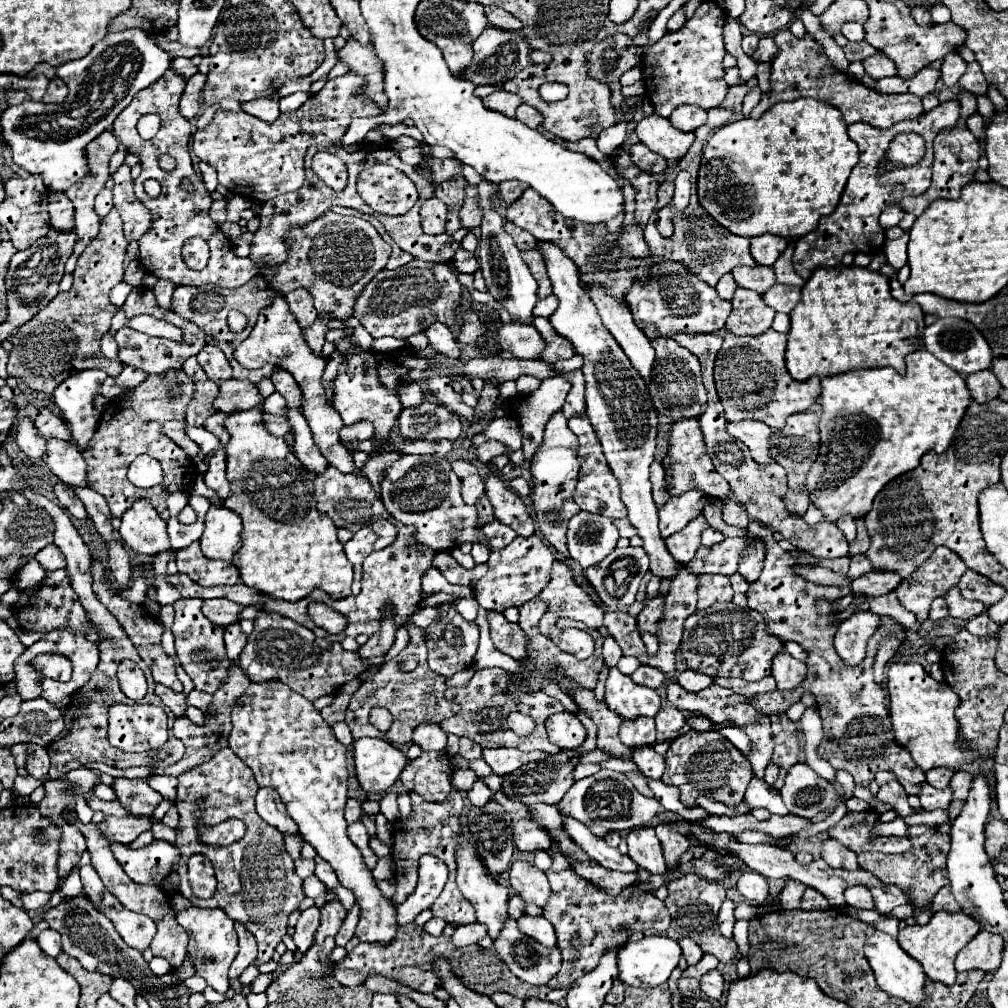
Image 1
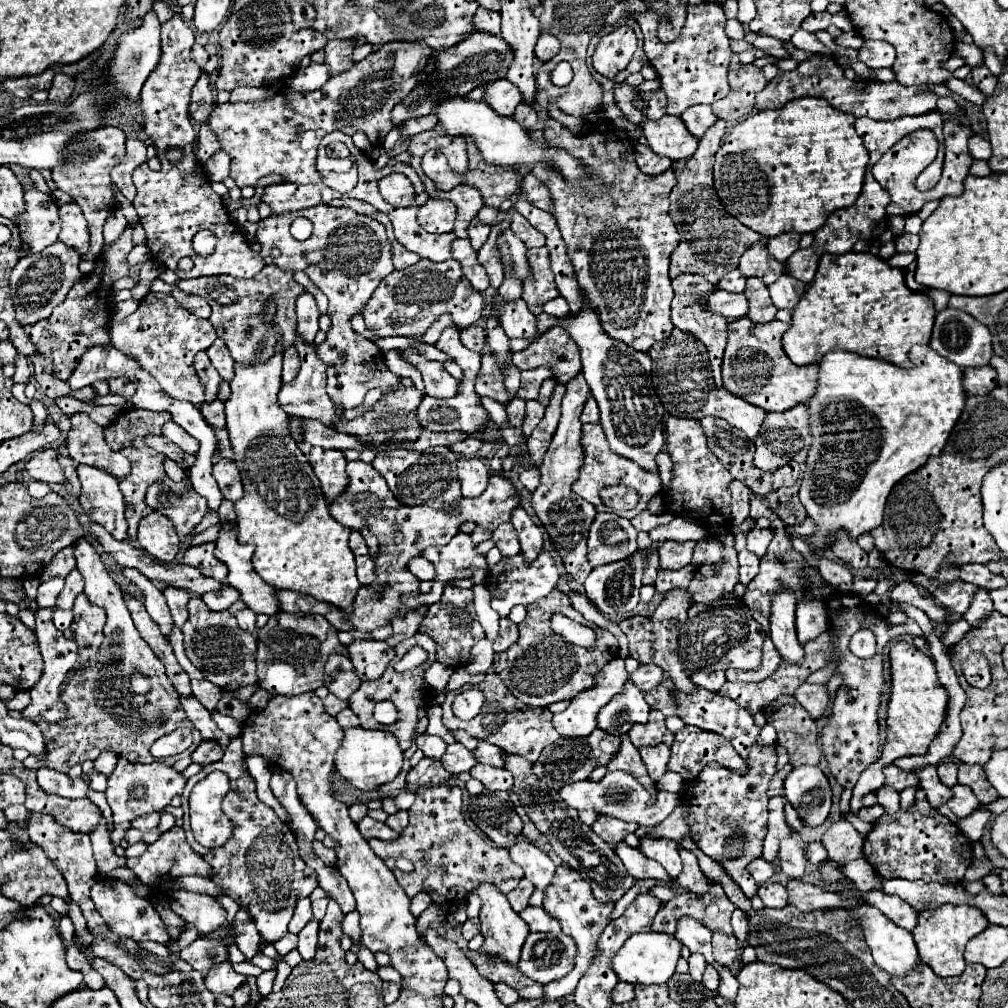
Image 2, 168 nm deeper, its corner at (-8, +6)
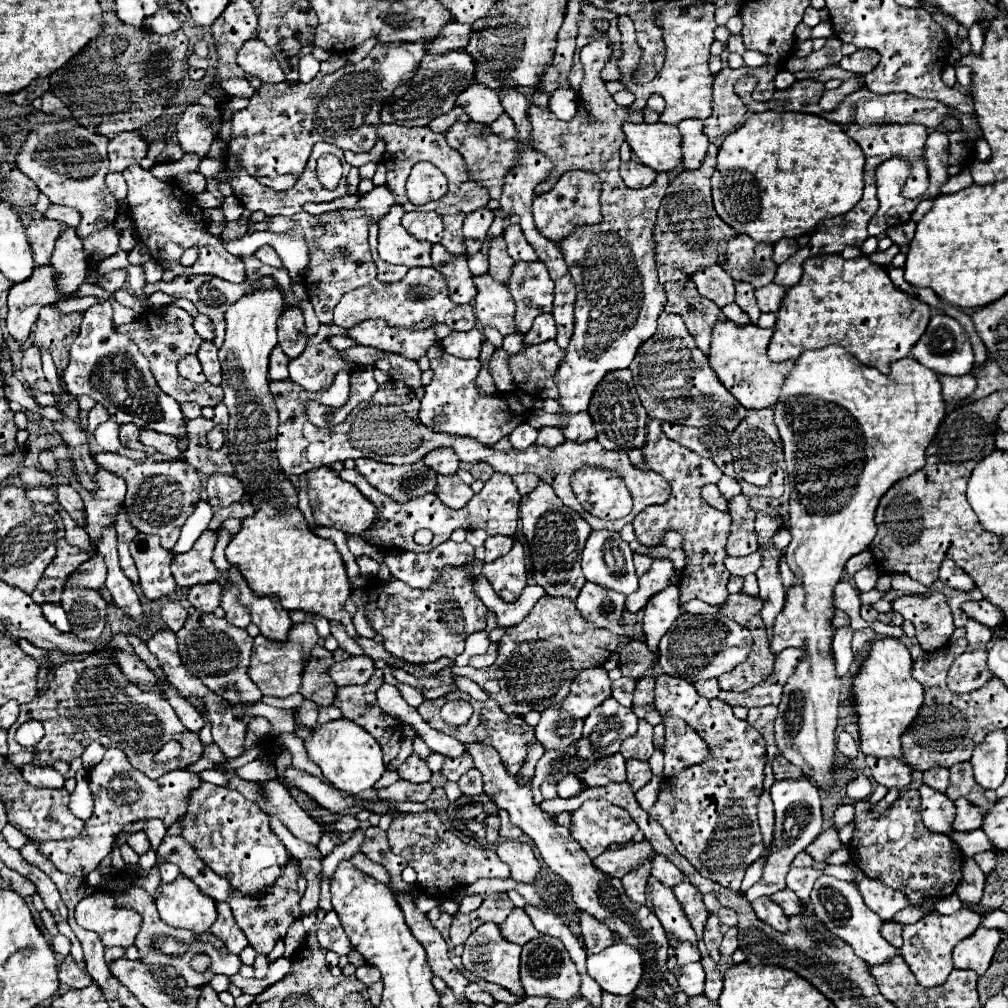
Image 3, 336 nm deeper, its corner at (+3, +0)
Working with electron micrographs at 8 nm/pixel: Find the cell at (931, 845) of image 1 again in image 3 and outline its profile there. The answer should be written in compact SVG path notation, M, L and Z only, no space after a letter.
M904 790L882 818L872 818L868 814L868 808L864 808L864 804L870 804L868 800L856 802L858 826L848 850L854 864L868 878L876 878L886 886L904 892L916 906L924 898L942 898L952 894L962 878L964 860L960 848L946 834L926 830L920 808L912 810L910 798L918 798L918 790Z

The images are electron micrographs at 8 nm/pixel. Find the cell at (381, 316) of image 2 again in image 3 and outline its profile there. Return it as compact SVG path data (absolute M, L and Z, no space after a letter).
M410 268L408 274L398 282L386 284L372 280L370 284L342 296L334 308L334 324L352 328L364 320L384 320L392 328L410 330L424 330L434 322L444 322L452 330L470 330L474 328L474 308L472 304L454 304L450 300L446 278L440 276L436 268Z

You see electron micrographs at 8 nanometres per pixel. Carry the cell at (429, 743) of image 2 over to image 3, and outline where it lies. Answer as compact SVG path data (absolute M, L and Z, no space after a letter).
M410 754L410 756L406 758L406 762L398 768L398 772L400 772L400 778L412 780L412 782L416 782L416 784L428 782L430 776L432 776L432 772L430 772L430 768L428 768L428 762L426 762L424 758L420 758L418 754Z

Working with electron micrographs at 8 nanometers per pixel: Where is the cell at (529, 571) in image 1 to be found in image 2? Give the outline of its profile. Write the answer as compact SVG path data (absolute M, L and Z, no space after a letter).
M541 550L541 554L537 556L535 562L525 562L523 554L517 554L513 558L501 558L501 562L489 572L489 576L485 578L485 586L491 592L491 608L499 614L499 616L509 616L511 608L517 604L531 604L543 596L547 596L559 580L559 570L553 564L551 556Z

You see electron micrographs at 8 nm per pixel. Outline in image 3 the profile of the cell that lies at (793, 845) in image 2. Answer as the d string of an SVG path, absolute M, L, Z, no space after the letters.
M764 790L762 796L760 796L758 822L760 822L764 846L770 848L772 842L774 842L774 808L772 808L772 800L770 800L770 792L768 790Z

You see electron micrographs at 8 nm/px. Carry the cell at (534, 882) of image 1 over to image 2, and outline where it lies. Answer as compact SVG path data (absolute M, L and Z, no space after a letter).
M515 842L509 848L509 854L513 862L525 870L525 878L535 888L545 890L545 886L549 886L555 874L555 864L543 850L539 850L533 842Z

